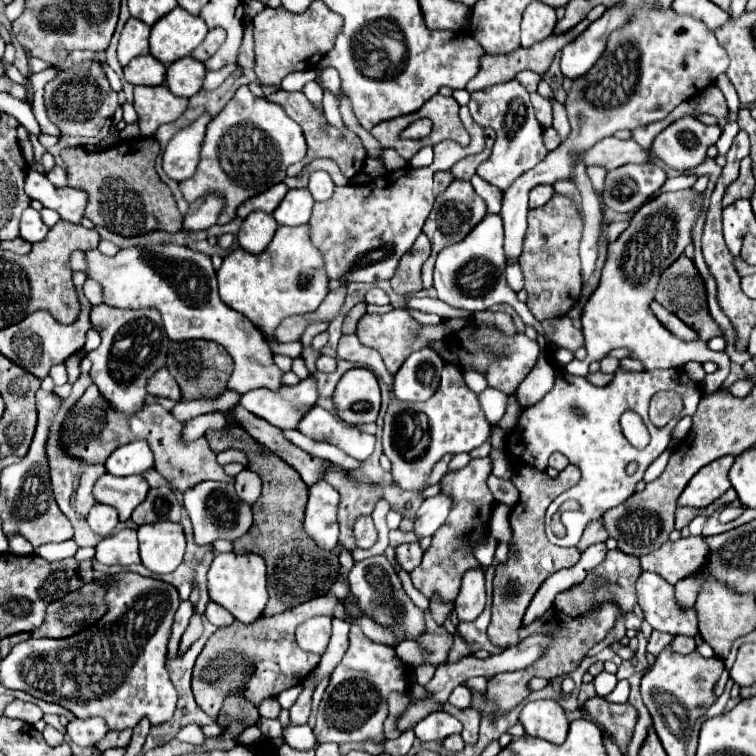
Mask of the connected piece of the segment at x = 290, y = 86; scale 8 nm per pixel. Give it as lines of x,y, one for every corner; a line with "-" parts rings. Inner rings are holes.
302,71
302,73
294,73
294,75
288,75
284,81
282,81
282,89
286,91
300,91
304,87
304,83
312,81
314,79
314,71

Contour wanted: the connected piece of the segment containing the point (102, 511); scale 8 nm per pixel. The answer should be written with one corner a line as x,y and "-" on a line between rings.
96,503
88,513
88,525
94,533
98,533
102,537
108,537
114,531
114,527
118,525
118,515
116,515
114,507

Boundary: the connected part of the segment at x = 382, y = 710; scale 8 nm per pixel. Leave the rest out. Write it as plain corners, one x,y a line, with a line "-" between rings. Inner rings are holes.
352,623
350,645
344,659
334,669
330,683
324,691
324,697
318,705
314,735
318,743
334,741
342,743
360,743
372,741
384,745
384,721
388,717
388,697
390,693
406,693
410,687
410,667
396,655
394,647
370,641
358,625

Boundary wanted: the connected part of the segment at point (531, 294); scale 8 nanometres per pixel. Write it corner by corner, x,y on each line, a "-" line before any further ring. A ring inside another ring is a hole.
554,195
550,203
538,209
528,211
528,231
524,237
522,249
522,267
524,267
524,289
528,293
528,309
538,321
562,317
576,305
580,299
582,277
580,277
580,259
578,243
582,237
582,219
576,205
564,197
-
560,301
560,309
558,309

